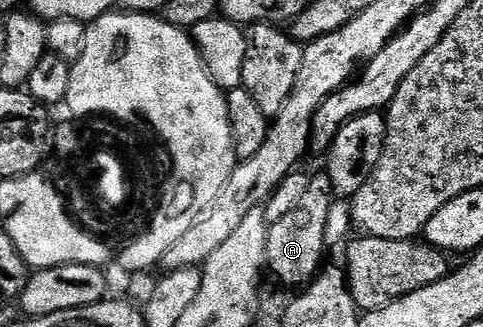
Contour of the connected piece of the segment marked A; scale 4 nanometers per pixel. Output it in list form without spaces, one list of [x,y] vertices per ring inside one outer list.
[[[327,173],[312,175],[306,185],[306,193],[298,200],[298,205],[282,217],[282,221],[274,221],[268,229],[266,237],[266,257],[264,258],[267,270],[272,270],[276,279],[281,279],[288,287],[303,288],[321,270],[326,250],[326,217],[334,202],[332,182]]]

